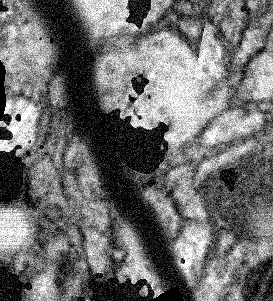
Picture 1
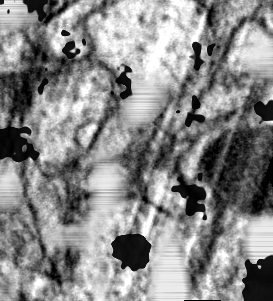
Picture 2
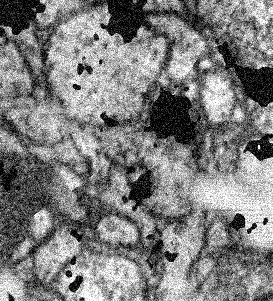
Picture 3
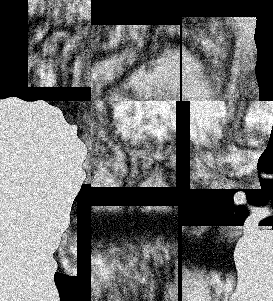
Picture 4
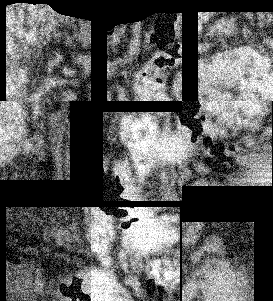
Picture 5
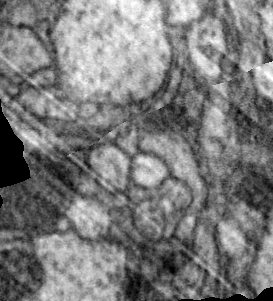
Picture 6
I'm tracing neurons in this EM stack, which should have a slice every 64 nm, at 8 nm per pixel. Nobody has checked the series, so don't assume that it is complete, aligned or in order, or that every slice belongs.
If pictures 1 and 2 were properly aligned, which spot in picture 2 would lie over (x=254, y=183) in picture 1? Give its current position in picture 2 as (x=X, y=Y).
(x=249, y=155)

